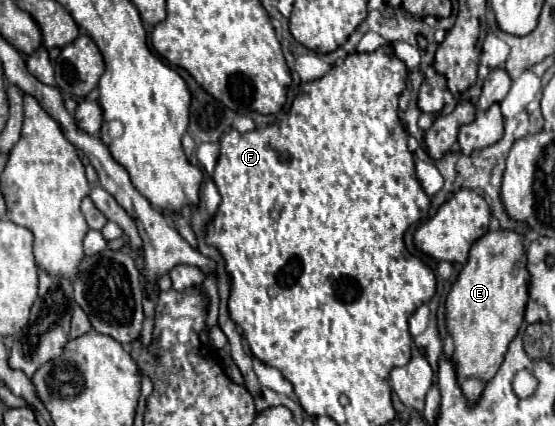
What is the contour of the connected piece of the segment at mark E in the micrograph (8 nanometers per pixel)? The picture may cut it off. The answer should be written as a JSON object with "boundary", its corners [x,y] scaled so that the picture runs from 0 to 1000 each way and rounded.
{"boundary":[[[923,540],[876,545],[850,577],[843,615],[804,700],[804,775],[818,798],[814,854],[832,925],[858,948],[872,906],[897,873],[915,808],[930,789],[953,700],[955,648],[941,554]]]}

